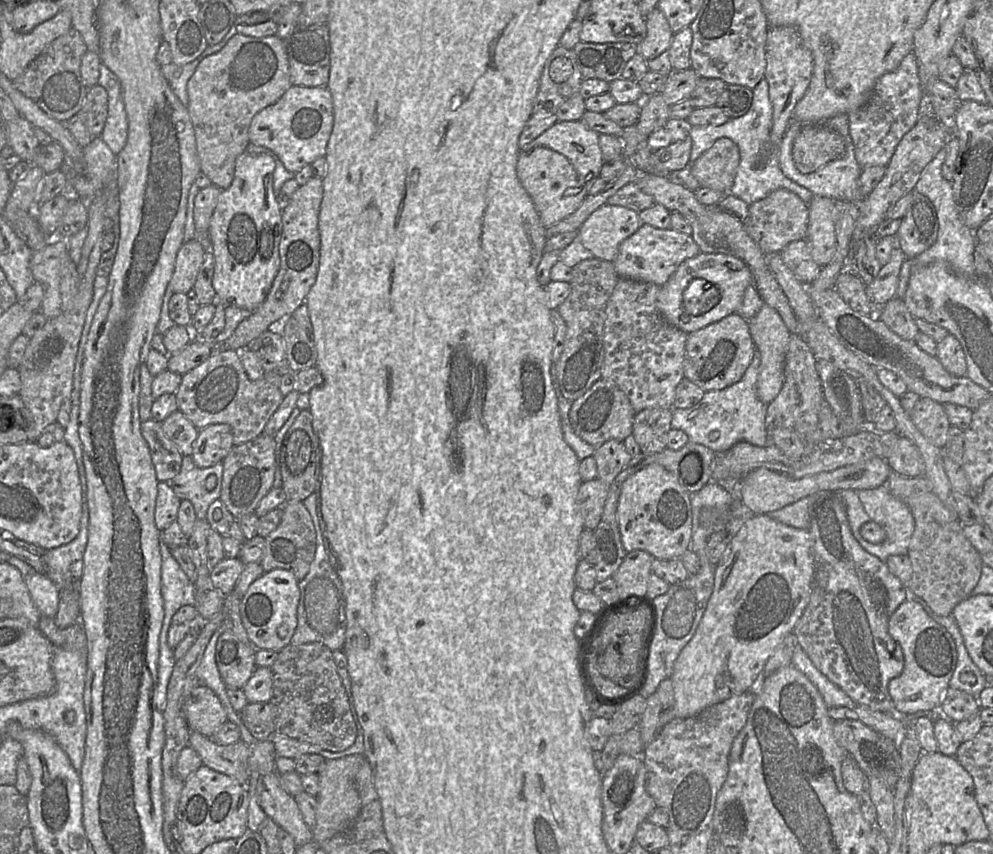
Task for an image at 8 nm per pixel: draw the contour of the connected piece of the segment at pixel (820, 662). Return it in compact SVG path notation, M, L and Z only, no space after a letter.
M815 494L817 500L807 529L812 540L815 570L809 602L793 630L796 644L804 650L814 666L857 705L893 713L894 704L888 684L902 673L904 654L900 644L888 632L888 621L907 599L907 588L889 571L884 561L868 553L859 544L851 531L845 505L838 494Z

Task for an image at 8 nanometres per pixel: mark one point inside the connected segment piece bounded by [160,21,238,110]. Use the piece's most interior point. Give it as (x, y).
(177, 77)

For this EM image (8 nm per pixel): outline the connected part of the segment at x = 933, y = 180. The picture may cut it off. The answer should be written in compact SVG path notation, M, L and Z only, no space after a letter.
M944 146L935 158L925 167L915 185L915 190L926 196L934 205L938 216L939 230L937 240L928 250L913 259L906 259L903 262L899 273L899 284L895 295L901 299L905 296L909 278L913 272L913 267L923 267L937 261L944 261L957 274L969 278L976 277L974 249L977 240L974 236L974 232L961 221L953 198L951 183L942 175L942 164L945 161L946 153L947 151Z

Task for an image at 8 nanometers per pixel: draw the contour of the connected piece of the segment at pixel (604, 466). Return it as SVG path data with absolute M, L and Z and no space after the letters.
M609 440L595 449L593 457L597 465L597 478L607 485L613 482L632 458L623 442Z

